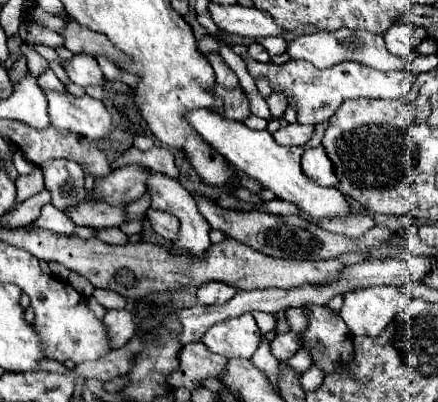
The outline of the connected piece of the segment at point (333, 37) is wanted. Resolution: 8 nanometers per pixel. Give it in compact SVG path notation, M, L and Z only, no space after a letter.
M338 29L338 31L318 31L312 35L300 35L292 41L288 41L286 53L290 55L290 59L306 59L310 63L314 63L318 69L326 69L330 65L336 65L338 61L358 61L364 65L370 65L374 69L408 69L410 59L408 57L398 57L392 55L386 45L384 45L384 37L370 33L370 31L360 31L360 29Z

